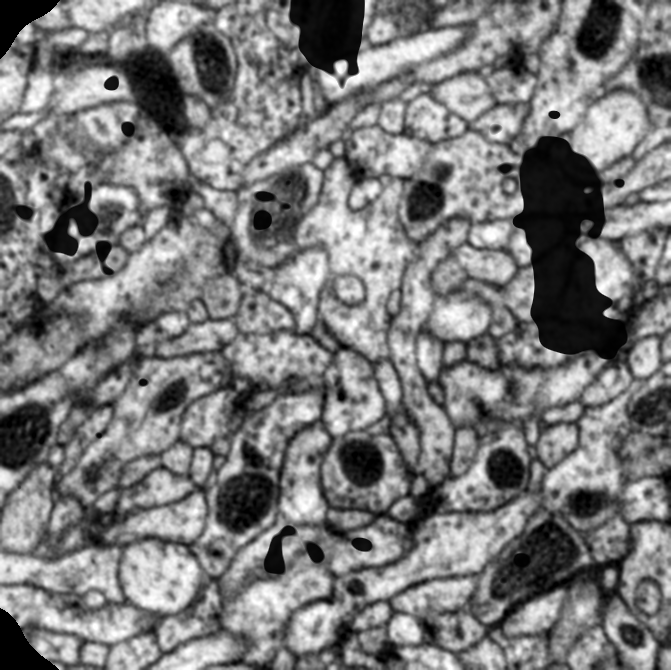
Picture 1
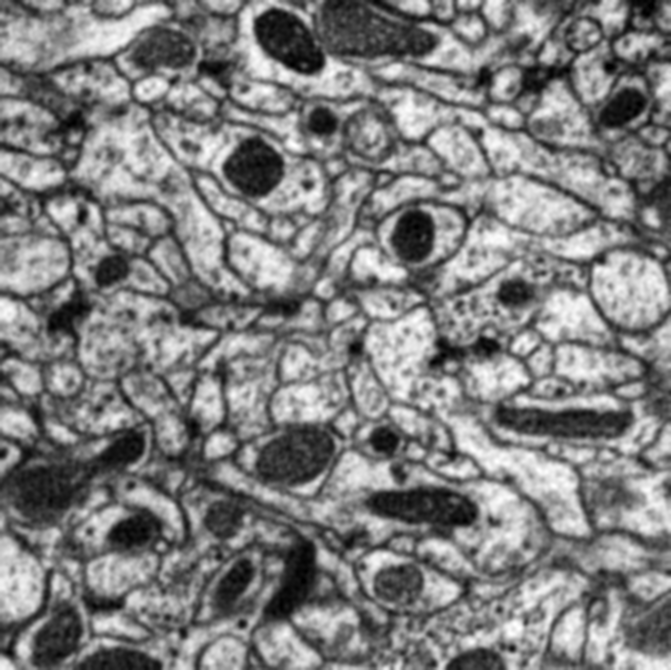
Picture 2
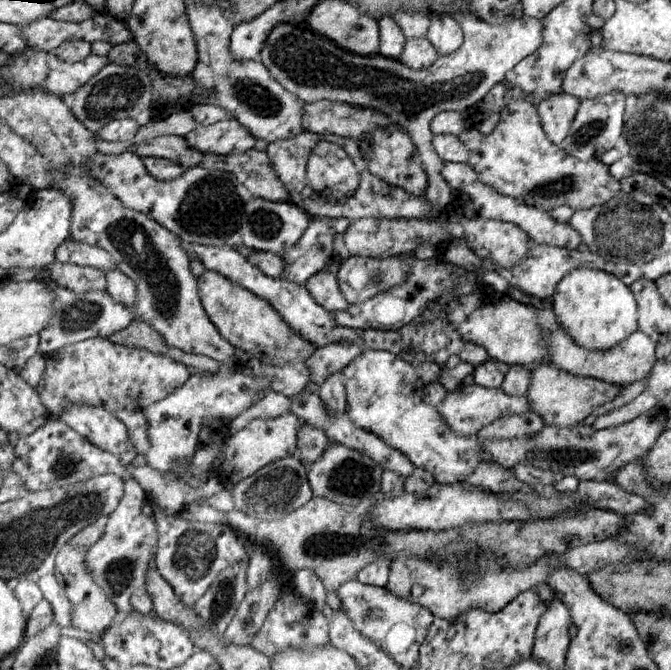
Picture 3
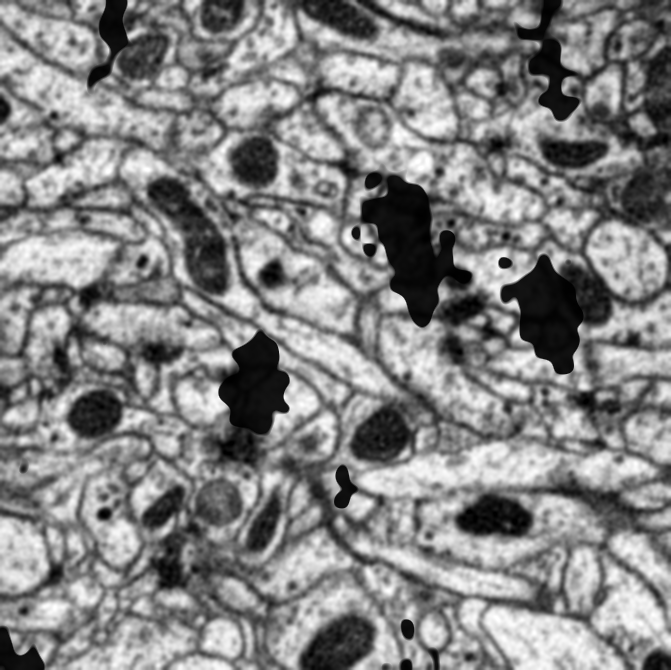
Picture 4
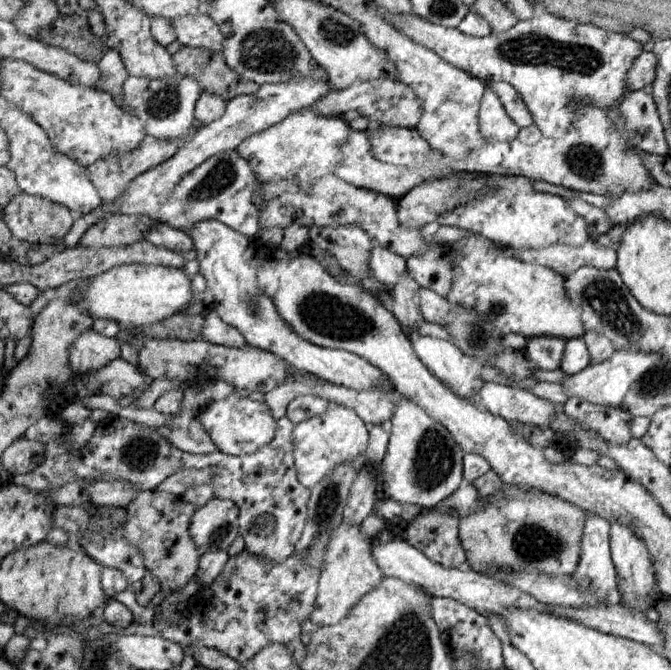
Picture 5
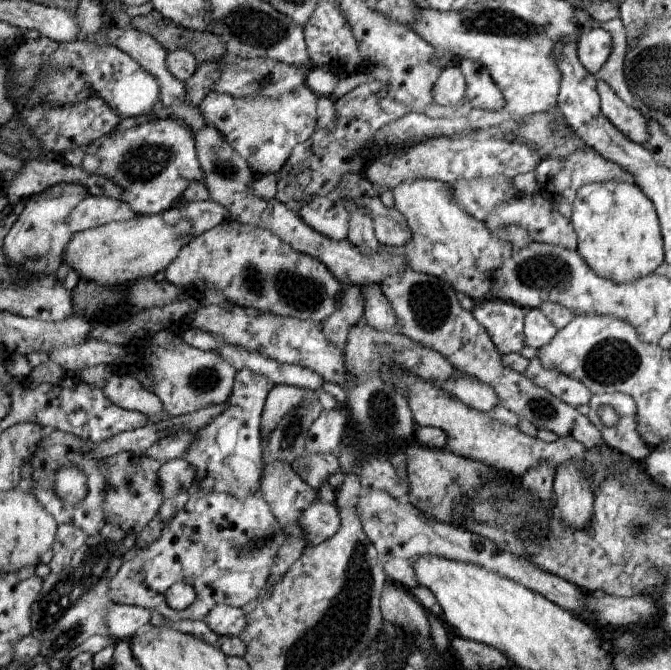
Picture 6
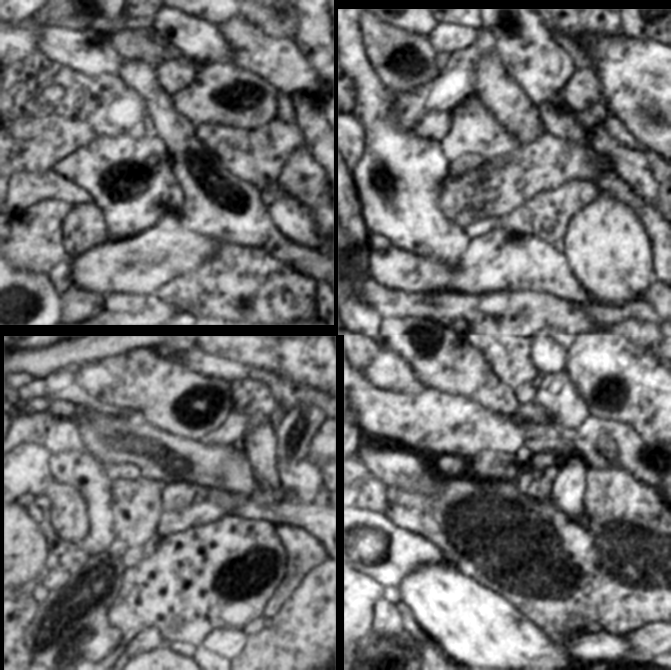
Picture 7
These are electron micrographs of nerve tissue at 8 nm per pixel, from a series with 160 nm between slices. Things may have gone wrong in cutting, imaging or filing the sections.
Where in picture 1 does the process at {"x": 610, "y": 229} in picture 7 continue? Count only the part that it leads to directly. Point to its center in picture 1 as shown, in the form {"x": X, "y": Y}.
{"x": 160, "y": 578}

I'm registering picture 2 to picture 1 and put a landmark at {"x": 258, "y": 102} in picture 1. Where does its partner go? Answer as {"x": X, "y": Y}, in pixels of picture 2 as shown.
{"x": 214, "y": 549}

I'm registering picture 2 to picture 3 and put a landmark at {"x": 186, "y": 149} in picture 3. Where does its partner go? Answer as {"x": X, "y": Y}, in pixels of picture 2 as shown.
{"x": 227, "y": 104}

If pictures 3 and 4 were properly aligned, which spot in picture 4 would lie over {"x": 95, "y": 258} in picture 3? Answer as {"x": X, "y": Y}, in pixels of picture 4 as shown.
{"x": 133, "y": 210}

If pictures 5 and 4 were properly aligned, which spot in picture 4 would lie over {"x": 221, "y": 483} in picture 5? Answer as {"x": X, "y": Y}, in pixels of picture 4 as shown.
{"x": 173, "y": 447}

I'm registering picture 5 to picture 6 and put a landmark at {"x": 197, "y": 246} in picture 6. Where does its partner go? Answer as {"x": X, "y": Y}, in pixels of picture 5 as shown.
{"x": 239, "y": 282}

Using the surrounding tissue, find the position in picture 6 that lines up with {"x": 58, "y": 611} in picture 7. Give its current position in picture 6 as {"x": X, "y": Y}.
{"x": 65, "y": 583}

